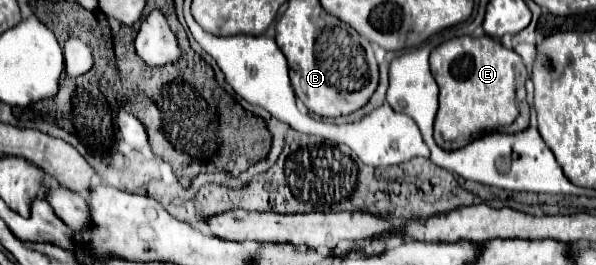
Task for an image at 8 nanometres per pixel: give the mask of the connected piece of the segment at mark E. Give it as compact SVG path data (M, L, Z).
M483 35L483 37L455 37L441 43L431 53L431 73L439 85L439 111L435 119L435 141L439 147L449 149L449 143L467 143L485 133L521 133L529 127L529 105L525 83L529 78L525 65L513 49L501 45L501 41Z

